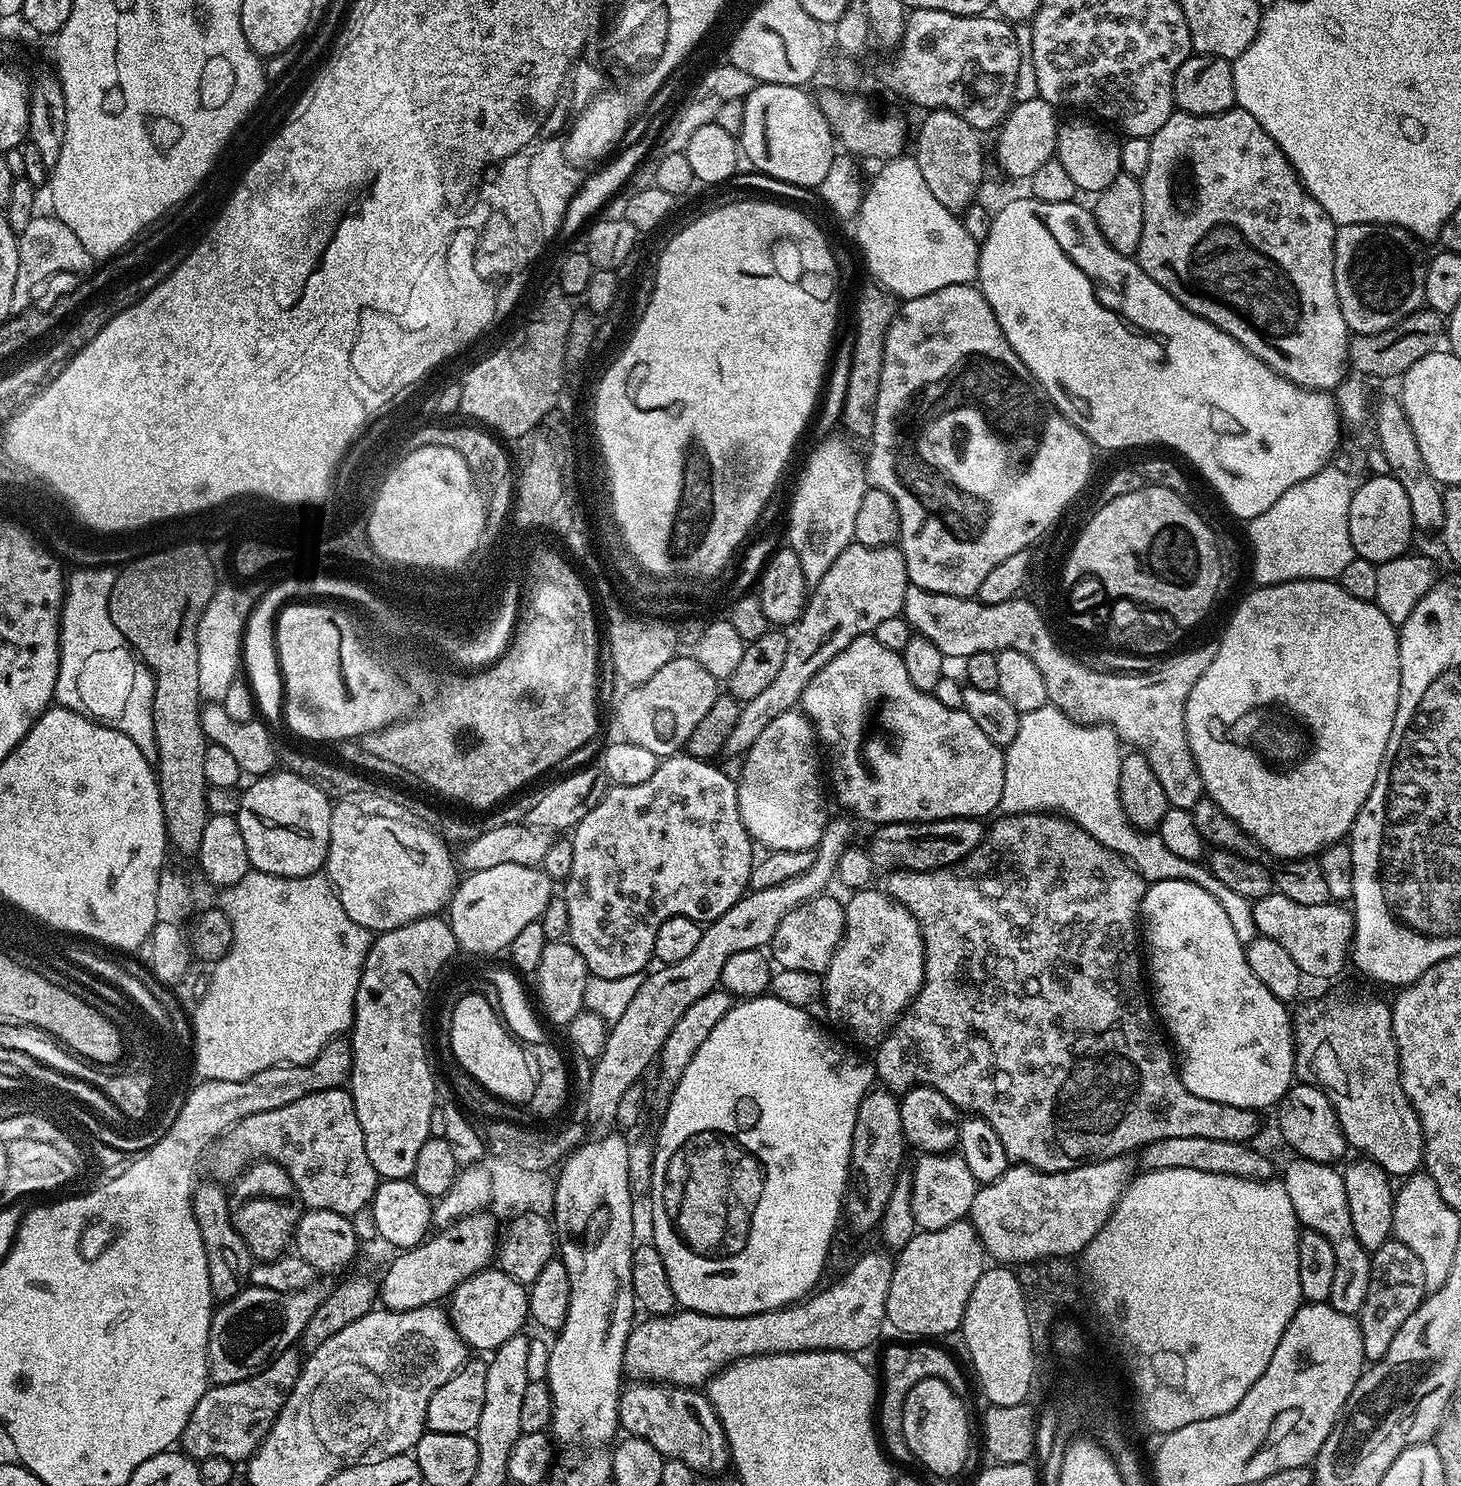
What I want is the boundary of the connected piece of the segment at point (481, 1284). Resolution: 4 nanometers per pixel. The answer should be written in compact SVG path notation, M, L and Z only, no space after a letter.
M499 1267L483 1268L478 1274L463 1280L446 1304L448 1319L451 1320L454 1330L469 1349L485 1354L495 1352L507 1339L521 1335L520 1328L529 1323L528 1315L528 1288L510 1278Z

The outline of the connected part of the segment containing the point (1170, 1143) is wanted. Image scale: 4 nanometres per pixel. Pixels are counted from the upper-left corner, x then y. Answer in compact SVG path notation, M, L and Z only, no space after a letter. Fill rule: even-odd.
M1162 1138L1139 1149L1139 1167L1145 1172L1154 1170L1202 1170L1210 1174L1237 1176L1243 1180L1271 1180L1272 1160L1263 1156L1251 1143L1222 1142L1218 1138Z

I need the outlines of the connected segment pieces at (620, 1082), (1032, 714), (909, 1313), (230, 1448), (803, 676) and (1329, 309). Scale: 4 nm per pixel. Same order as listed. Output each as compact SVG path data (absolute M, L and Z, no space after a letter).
M840 814L837 820L836 817L829 819L822 838L814 849L816 861L814 866L810 866L810 870L805 870L794 878L786 878L786 882L778 886L752 888L745 892L743 898L734 902L734 906L730 906L726 914L722 914L722 918L711 921L704 928L694 954L682 958L682 962L657 967L657 972L649 971L644 976L638 994L634 994L630 1006L626 1006L622 1018L611 1021L605 1046L591 1065L593 1068L592 1077L588 1080L588 1104L592 1108L600 1108L601 1133L613 1131L622 1094L626 1094L630 1086L637 1084L641 1079L640 1075L651 1064L653 1067L657 1063L662 1046L666 1038L670 1038L670 1030L674 1030L678 1018L682 1018L685 1010L698 1002L702 994L717 991L722 966L726 966L726 961L742 950L767 949L774 938L774 930L778 930L778 922L782 922L782 918L786 918L790 910L829 891L828 883L836 880L838 858L853 843L851 823L853 821L844 814Z
M1046 703L1038 710L1030 710L1021 715L1018 722L1018 734L1014 742L1006 745L1004 752L1004 781L1002 782L1002 798L999 811L1005 816L1026 814L1027 812L1046 812L1067 816L1082 830L1086 830L1102 846L1114 850L1124 857L1145 881L1157 880L1185 880L1194 882L1194 886L1202 886L1218 906L1222 906L1226 918L1230 918L1230 926L1234 926L1234 935L1238 942L1247 946L1254 942L1257 936L1256 923L1254 922L1253 901L1242 897L1237 891L1230 890L1225 883L1212 876L1203 863L1186 858L1178 858L1173 851L1163 845L1162 838L1152 830L1133 828L1126 818L1126 810L1122 810L1122 798L1118 790L1118 774L1120 773L1120 757L1122 755L1122 741L1113 728L1107 724L1080 724L1071 720L1062 710Z
M967 1219L954 1222L950 1226L942 1226L942 1230L933 1232L917 1231L906 1246L899 1249L892 1265L890 1290L886 1298L886 1320L908 1338L940 1338L952 1332L964 1323L966 1302L970 1298L970 1290L974 1290L974 1282L984 1273L986 1253L974 1226Z
M296 1350L284 1352L276 1357L267 1368L263 1368L258 1374L254 1374L242 1382L216 1384L209 1387L208 1392L202 1394L202 1398L198 1398L198 1406L194 1406L194 1414L190 1414L190 1422L186 1422L186 1430L180 1435L178 1444L183 1452L197 1462L215 1456L233 1462L247 1461L248 1457L256 1451L256 1446L266 1438L270 1426L276 1421L282 1410L288 1391L292 1389L298 1378L302 1356L299 1351L297 1352Z
M854 542L844 550L814 586L808 603L804 605L803 616L791 629L782 671L770 686L766 686L766 690L762 690L762 694L758 694L758 698L741 707L738 722L734 724L734 730L730 730L730 738L726 738L723 755L743 757L748 748L758 742L758 734L762 734L778 714L791 712L799 705L804 687L818 670L822 670L822 666L826 666L826 662L830 662L830 658L842 654L854 638L875 633L886 618L901 615L908 587L906 562L899 547L871 548Z
M1233 106L1226 112L1219 112L1216 116L1195 116L1189 112L1173 111L1170 118L1150 138L1150 166L1146 166L1146 174L1140 180L1142 190L1142 206L1144 207L1144 221L1142 222L1142 238L1134 257L1137 264L1158 286L1162 286L1186 310L1190 310L1198 318L1206 318L1218 330L1230 334L1254 358L1266 362L1270 370L1274 370L1282 378L1303 388L1313 388L1315 392L1331 393L1346 375L1348 362L1348 342L1350 333L1346 326L1346 318L1342 318L1342 310L1338 306L1338 294L1334 286L1334 242L1336 241L1337 225L1318 206L1318 202L1304 189L1300 175L1292 168L1292 164L1282 154L1282 150L1254 122L1250 114L1246 114L1239 106Z

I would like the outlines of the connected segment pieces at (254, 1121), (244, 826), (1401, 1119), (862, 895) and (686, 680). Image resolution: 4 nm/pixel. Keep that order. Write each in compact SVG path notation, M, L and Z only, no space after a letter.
M344 1088L322 1090L318 1094L298 1098L298 1102L290 1102L290 1106L278 1106L278 1110L258 1112L250 1118L240 1120L215 1148L211 1156L213 1155L212 1172L217 1176L213 1177L217 1181L235 1181L249 1164L254 1164L257 1160L272 1160L288 1171L296 1193L300 1195L301 1205L308 1208L329 1208L351 1218L358 1210L369 1207L372 1195L376 1193L378 1177L374 1166L370 1166L370 1158L366 1158L366 1142L358 1114L354 1110L351 1091Z
M273 770L266 776L255 777L249 784L252 785L240 792L240 808L235 815L238 830L242 830L242 842L246 842L249 865L257 872L282 878L317 875L328 859L333 801L318 786L287 770Z
M1336 996L1333 1000L1312 1000L1309 1004L1301 1006L1294 1012L1294 1051L1296 1063L1294 1065L1294 1076L1299 1083L1313 1084L1315 1088L1323 1088L1328 1093L1330 1102L1336 1111L1336 1117L1340 1123L1340 1129L1344 1139L1348 1141L1353 1149L1357 1148L1357 1153L1363 1154L1367 1159L1373 1160L1382 1170L1387 1172L1389 1177L1407 1178L1414 1172L1421 1171L1424 1162L1424 1135L1420 1125L1420 1116L1414 1110L1414 1106L1408 1102L1406 1094L1402 1090L1400 1081L1400 1059L1398 1058L1398 1046L1394 1042L1394 1030L1392 1029L1392 1009L1387 1003L1383 1004L1380 1000L1368 996L1365 1000L1343 1000Z
M879 887L861 888L849 896L852 897L844 904L844 933L840 945L834 950L834 958L830 958L830 966L822 974L822 1005L829 1018L838 1027L845 1028L858 1043L876 1046L911 1006L912 999L924 984L924 939L914 914Z
M676 655L654 678L645 684L637 684L627 689L628 693L620 700L616 716L620 719L623 735L646 750L654 750L661 758L677 755L687 745L694 726L702 722L706 710L714 706L718 695L718 682L691 655Z

